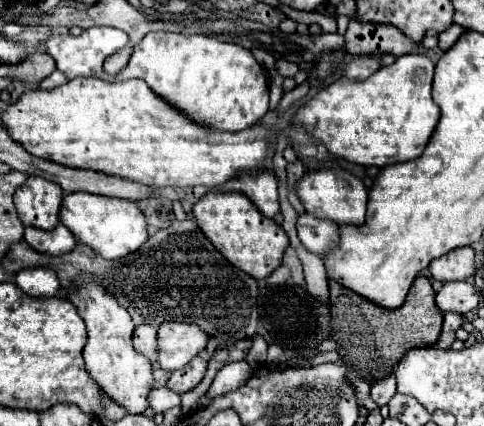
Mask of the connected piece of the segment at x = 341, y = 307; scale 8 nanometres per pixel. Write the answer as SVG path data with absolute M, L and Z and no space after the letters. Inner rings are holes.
M417 277L407 293L407 299L397 309L385 309L359 293L329 281L331 303L331 339L337 341L337 349L343 353L343 361L359 375L377 381L393 373L397 361L411 347L433 345L439 337L443 313L435 305L435 291L427 277Z

